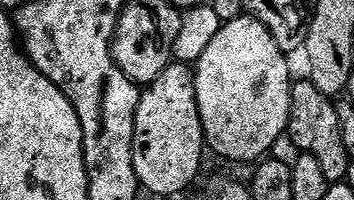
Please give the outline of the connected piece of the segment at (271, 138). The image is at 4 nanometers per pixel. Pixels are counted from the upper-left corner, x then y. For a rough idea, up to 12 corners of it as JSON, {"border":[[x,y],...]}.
{"border":[[257,19],[195,63],[207,146],[255,164],[285,138],[294,76]]}

